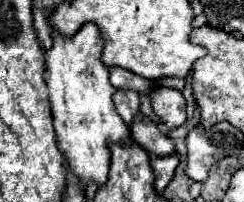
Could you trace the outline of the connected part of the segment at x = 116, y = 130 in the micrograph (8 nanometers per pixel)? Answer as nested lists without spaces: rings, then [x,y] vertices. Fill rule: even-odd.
[[[87,22],[73,36],[61,36],[53,28],[53,46],[45,52],[45,82],[49,90],[49,102],[53,112],[53,124],[57,140],[67,156],[71,172],[81,180],[95,180],[103,184],[109,172],[109,146],[107,142],[123,142],[129,136],[129,128],[113,110],[113,94],[117,88],[109,82],[109,68],[101,62],[103,38],[99,26]]]

